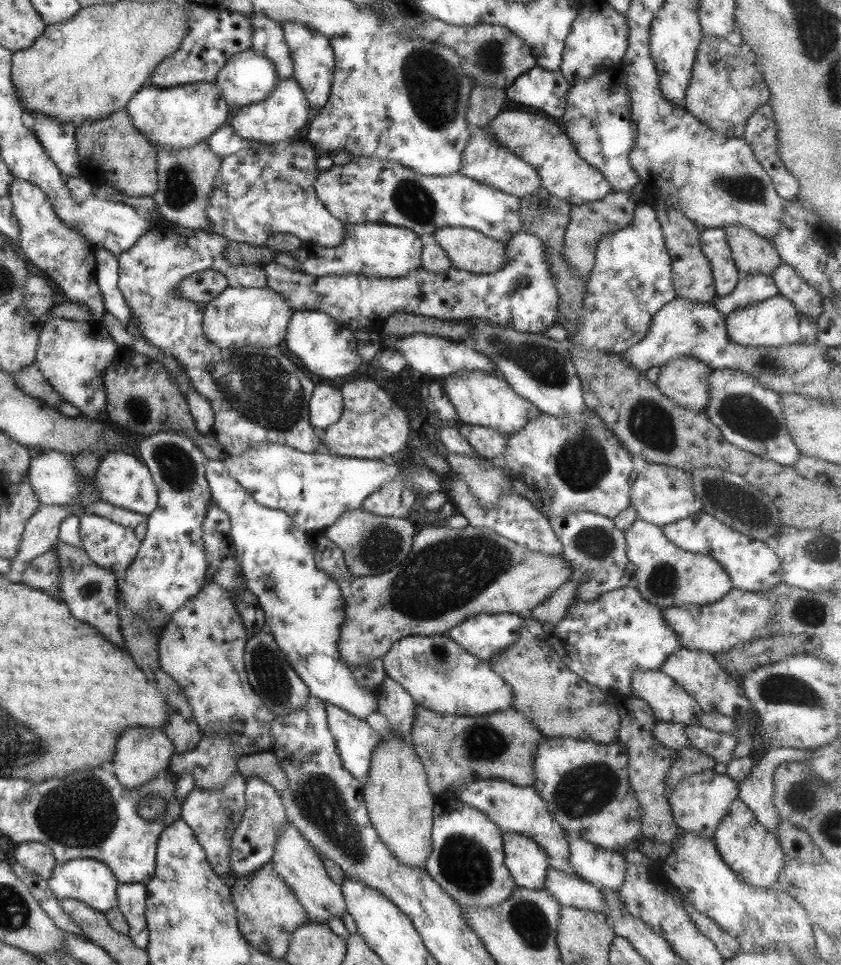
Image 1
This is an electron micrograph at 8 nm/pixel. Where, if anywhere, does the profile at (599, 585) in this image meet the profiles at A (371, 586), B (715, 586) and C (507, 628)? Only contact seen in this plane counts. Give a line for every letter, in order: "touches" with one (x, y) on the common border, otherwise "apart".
A: touches (567, 565)
B: touches (628, 559)
C: apart

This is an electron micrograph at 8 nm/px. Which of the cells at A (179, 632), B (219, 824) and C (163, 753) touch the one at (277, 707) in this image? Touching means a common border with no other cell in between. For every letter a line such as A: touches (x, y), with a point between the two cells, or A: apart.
A: touches (250, 684)
B: apart
C: apart

